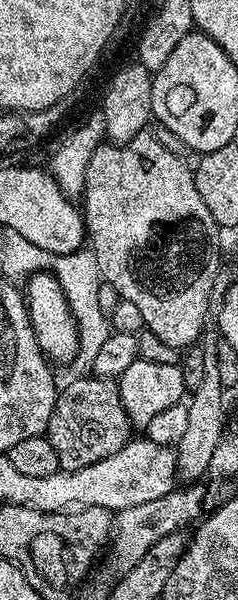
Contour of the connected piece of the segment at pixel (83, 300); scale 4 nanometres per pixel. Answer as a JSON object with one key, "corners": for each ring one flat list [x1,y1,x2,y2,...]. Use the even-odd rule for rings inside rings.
{"corners":[[83,248,72,252,68,257,59,259,57,264,56,277,71,306,72,316,79,330,80,351,76,353,74,360,69,361,68,368,73,377,89,376,95,371,98,354,112,331,111,321,99,305,98,291,101,289,103,280,98,270,97,256,90,248]]}

